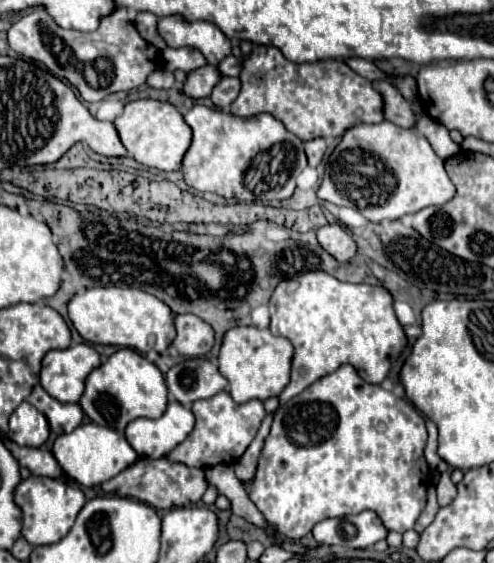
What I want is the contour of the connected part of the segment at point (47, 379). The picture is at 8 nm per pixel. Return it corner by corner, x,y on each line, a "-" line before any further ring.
80,343
72,345
68,349
56,349
48,351
42,361
42,373
40,373
40,385
46,389
48,395
56,397
60,403
76,403
84,393
84,381
92,369
100,367
100,355
92,345

